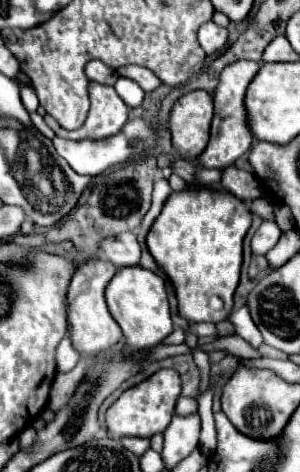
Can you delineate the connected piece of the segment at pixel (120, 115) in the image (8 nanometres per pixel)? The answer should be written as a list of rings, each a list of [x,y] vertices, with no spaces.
[[[90,82],[88,96],[90,96],[90,112],[80,130],[72,130],[72,132],[64,130],[50,114],[44,116],[46,124],[56,132],[56,136],[68,140],[82,140],[82,138],[100,140],[114,136],[122,130],[122,126],[128,122],[128,106],[116,94],[114,86]]]

